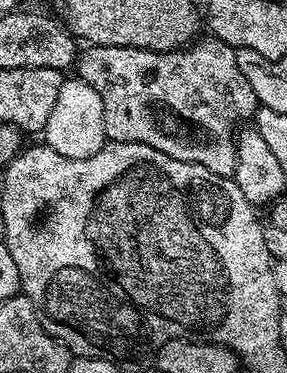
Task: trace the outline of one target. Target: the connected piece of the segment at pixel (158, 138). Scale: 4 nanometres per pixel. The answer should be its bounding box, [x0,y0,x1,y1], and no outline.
[74,36,240,178]

